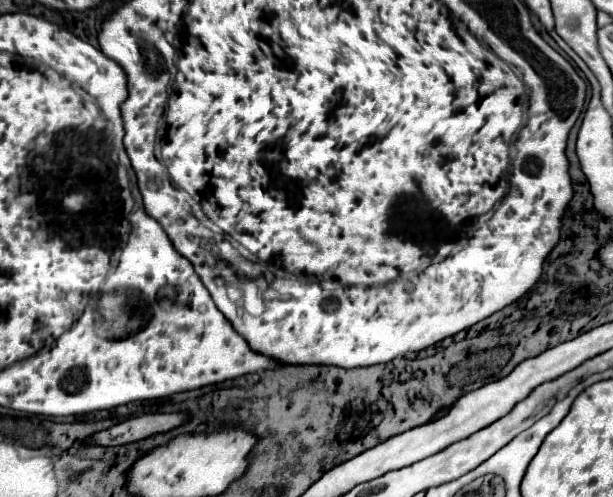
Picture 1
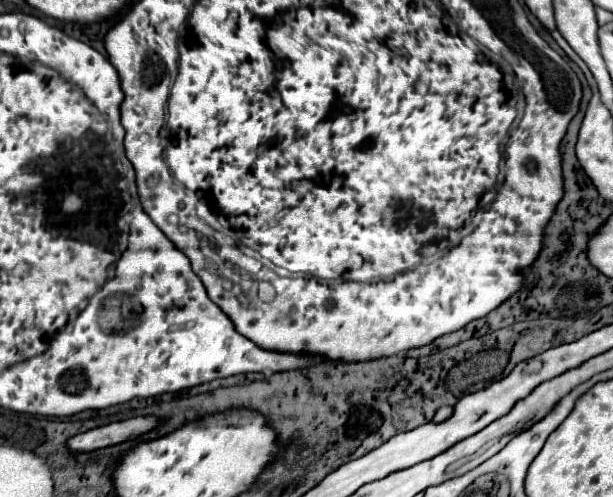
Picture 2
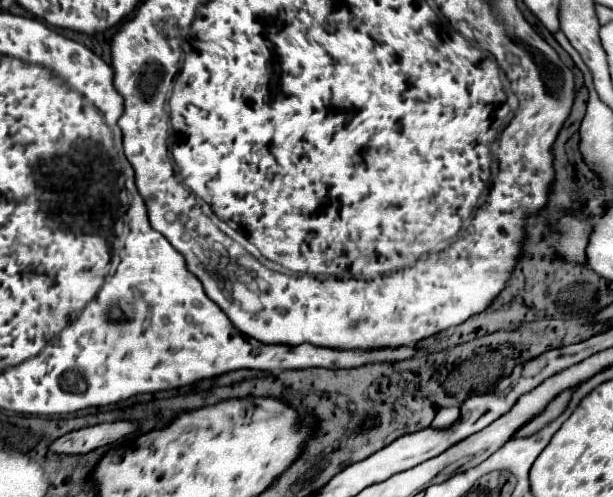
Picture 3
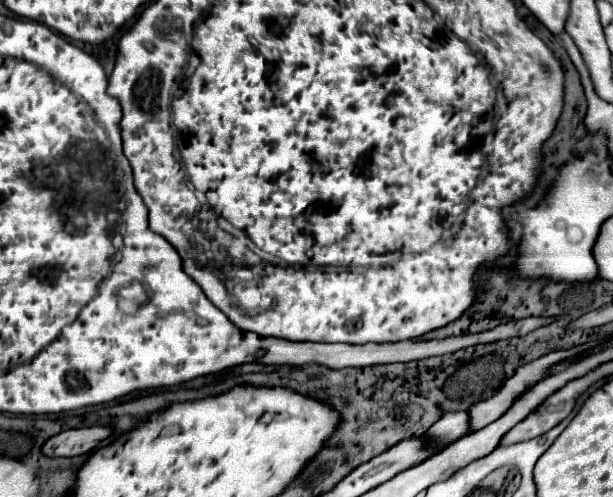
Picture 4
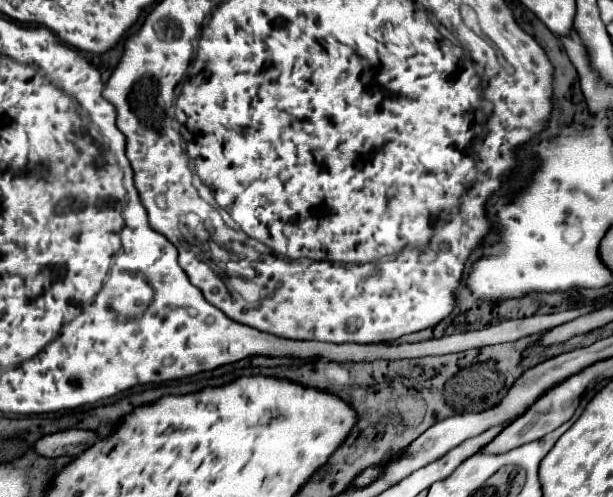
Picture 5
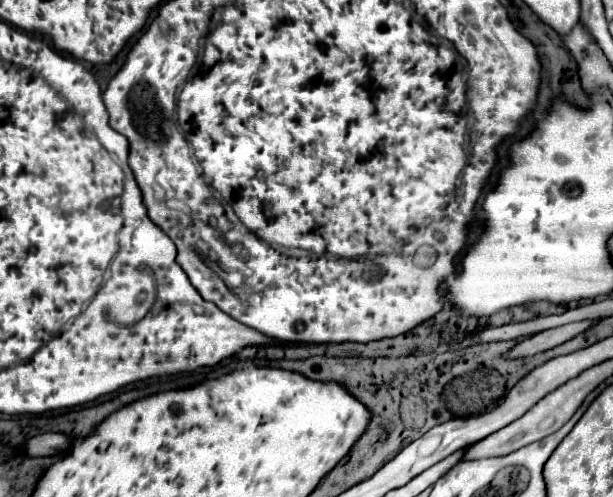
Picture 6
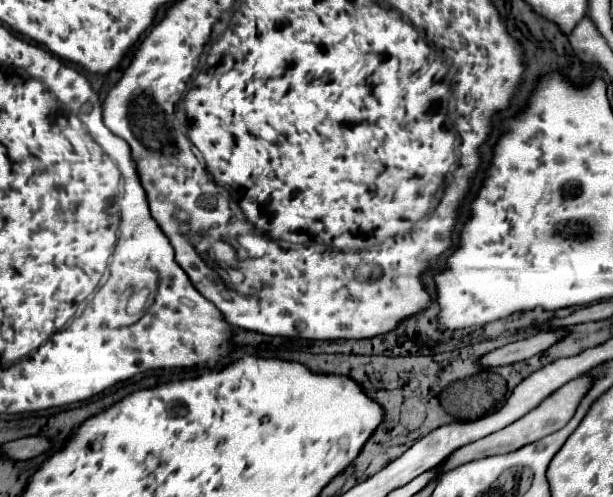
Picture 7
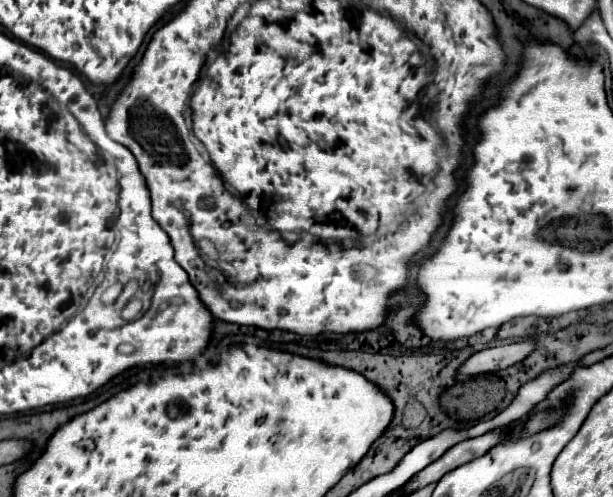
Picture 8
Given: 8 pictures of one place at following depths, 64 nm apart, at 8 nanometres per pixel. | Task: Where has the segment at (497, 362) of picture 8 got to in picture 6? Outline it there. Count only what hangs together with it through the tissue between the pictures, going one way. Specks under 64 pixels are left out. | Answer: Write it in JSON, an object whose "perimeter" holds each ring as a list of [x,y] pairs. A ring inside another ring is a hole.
{"perimeter":[[[574,322],[574,324],[566,324],[566,326],[558,326],[558,328],[552,328],[552,330],[544,330],[540,334],[534,334],[534,336],[528,336],[526,340],[518,342],[510,352],[504,354],[504,358],[508,360],[514,360],[514,358],[526,358],[526,356],[534,356],[538,352],[544,352],[544,350],[550,350],[570,338],[574,338],[576,334],[584,332],[588,326],[592,326],[594,322]]]}

